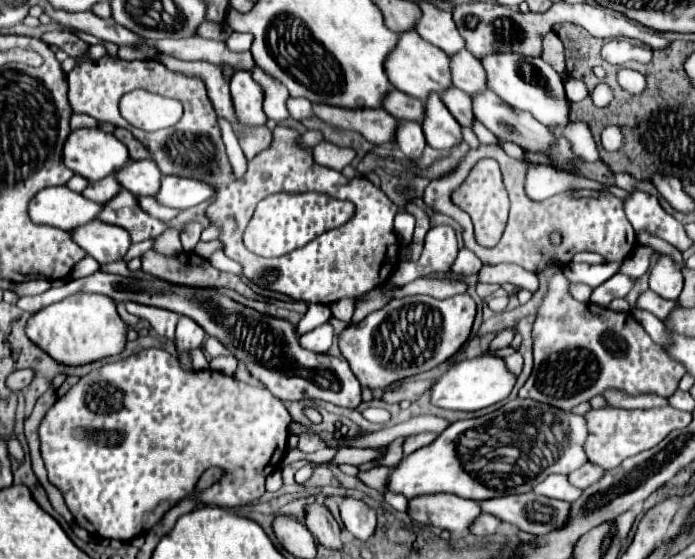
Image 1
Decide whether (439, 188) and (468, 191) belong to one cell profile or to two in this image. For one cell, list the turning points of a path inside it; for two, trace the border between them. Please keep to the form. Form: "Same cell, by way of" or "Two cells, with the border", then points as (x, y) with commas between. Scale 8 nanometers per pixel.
Two cells, with the border (504, 233), (509, 219), (511, 201), (503, 182), (499, 163), (495, 159), (480, 159), (472, 167), (466, 180), (451, 194)

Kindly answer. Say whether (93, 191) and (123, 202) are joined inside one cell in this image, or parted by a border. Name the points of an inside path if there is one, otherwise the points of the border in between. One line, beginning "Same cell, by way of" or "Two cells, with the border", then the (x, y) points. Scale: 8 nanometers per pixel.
Two cells, with the border (103, 206), (107, 204), (108, 201), (111, 201), (112, 197), (115, 197), (121, 191), (121, 188)

